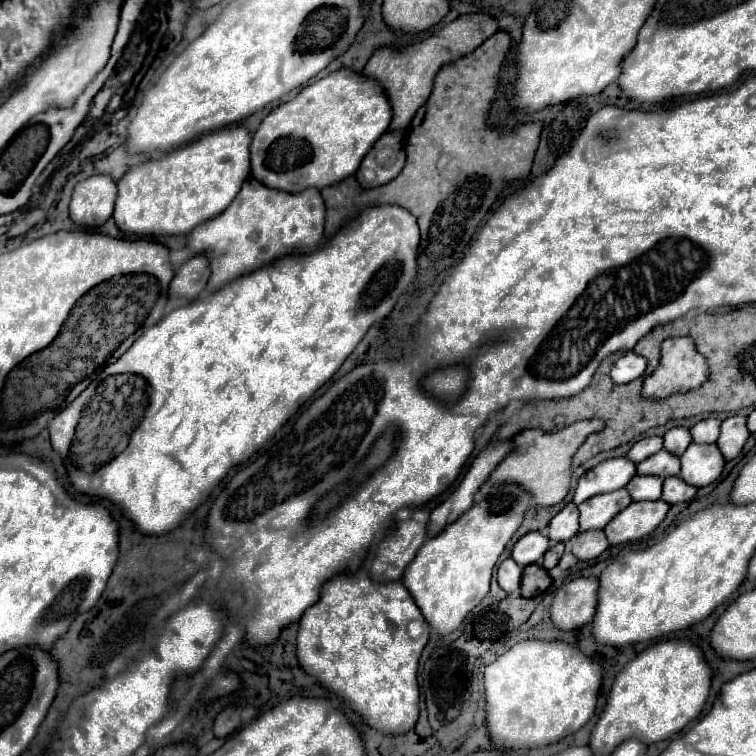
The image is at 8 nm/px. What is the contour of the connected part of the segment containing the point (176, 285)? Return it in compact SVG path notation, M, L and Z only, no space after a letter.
M198 254L198 258L186 260L170 282L170 296L182 296L186 300L196 300L200 292L206 290L206 282L210 278L210 266L206 266L206 258Z

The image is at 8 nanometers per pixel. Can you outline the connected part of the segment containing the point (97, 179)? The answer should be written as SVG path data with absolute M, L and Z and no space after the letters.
M94 174L76 184L70 202L70 218L80 226L100 226L112 216L114 198L114 178L106 174Z

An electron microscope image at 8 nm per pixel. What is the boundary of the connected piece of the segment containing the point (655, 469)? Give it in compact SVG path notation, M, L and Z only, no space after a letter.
M660 450L658 454L638 464L638 474L658 474L662 478L668 478L678 476L678 472L680 472L680 458L670 454L668 450Z

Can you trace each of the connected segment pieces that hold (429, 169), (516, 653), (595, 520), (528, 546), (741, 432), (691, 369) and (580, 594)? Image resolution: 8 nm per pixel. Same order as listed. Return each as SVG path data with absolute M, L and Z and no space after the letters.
M498 30L474 52L440 68L430 98L410 122L406 164L394 180L386 186L378 186L378 190L362 190L358 182L354 182L354 176L350 176L322 190L326 202L324 238L332 236L342 222L354 218L356 204L396 204L418 218L422 238L418 248L418 290L428 286L440 272L460 262L476 228L506 184L530 174L544 126L542 122L530 122L502 134L496 126L490 130L490 124L486 122L490 102L498 96L498 76L510 44L512 36Z
M522 640L484 670L490 738L502 748L536 748L558 742L560 738L580 730L592 718L600 686L602 666L598 658L586 656L580 648L560 640Z
M626 488L598 494L588 498L578 506L580 510L580 530L602 530L620 510L624 510L632 502Z
M528 532L524 534L512 548L512 558L520 566L538 564L544 556L544 552L550 548L550 540L544 532Z
M730 416L722 422L722 432L716 444L726 460L734 460L742 452L748 438L750 438L750 432L746 428L746 418Z
M674 338L664 340L662 344L662 360L660 366L644 380L644 396L646 398L666 398L674 392L688 392L692 388L698 388L708 378L708 366L702 354L698 354L694 342L690 338Z
M574 578L558 588L552 602L552 620L562 630L576 630L594 620L598 578Z

